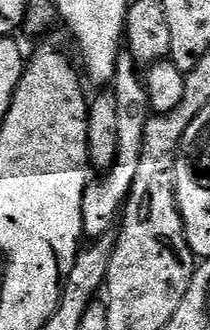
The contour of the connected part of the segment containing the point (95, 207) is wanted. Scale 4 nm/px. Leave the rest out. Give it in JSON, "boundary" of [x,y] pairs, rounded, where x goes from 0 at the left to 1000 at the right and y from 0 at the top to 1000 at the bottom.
{"boundary":[[[586,155],[562,170],[533,279],[552,300],[552,339],[567,342],[557,470],[533,509],[500,515],[500,524],[471,533],[486,539],[433,545],[410,558],[400,603],[386,606],[386,658],[395,709],[424,727],[538,697],[600,597],[624,579],[624,561],[643,548],[667,458],[681,455],[686,385],[700,382],[700,361],[724,348],[690,248],[610,155]]]}

